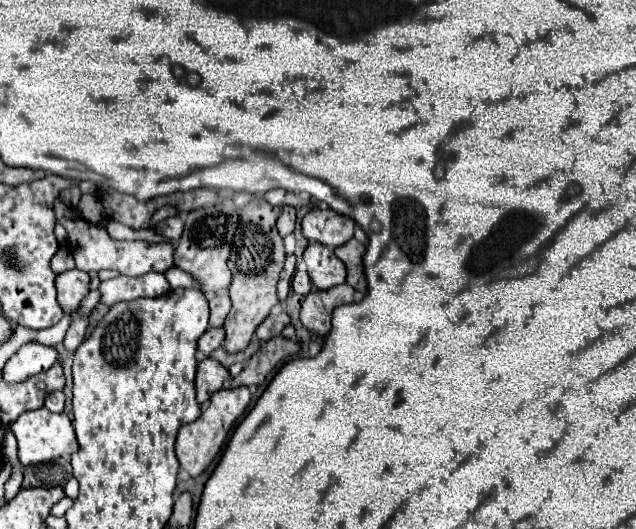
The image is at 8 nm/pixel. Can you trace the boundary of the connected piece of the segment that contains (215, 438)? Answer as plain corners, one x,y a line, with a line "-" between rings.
246,386
240,388
230,388
230,390
218,390
216,394
212,394
210,398
210,406
206,412
202,412
202,416
192,422
192,424
184,424
178,430
178,438
176,438
176,456
180,466
190,474
190,476
198,476
206,470
206,466
216,458
216,454
220,452
228,432
232,430
234,422
244,414
244,410
250,404
250,390

